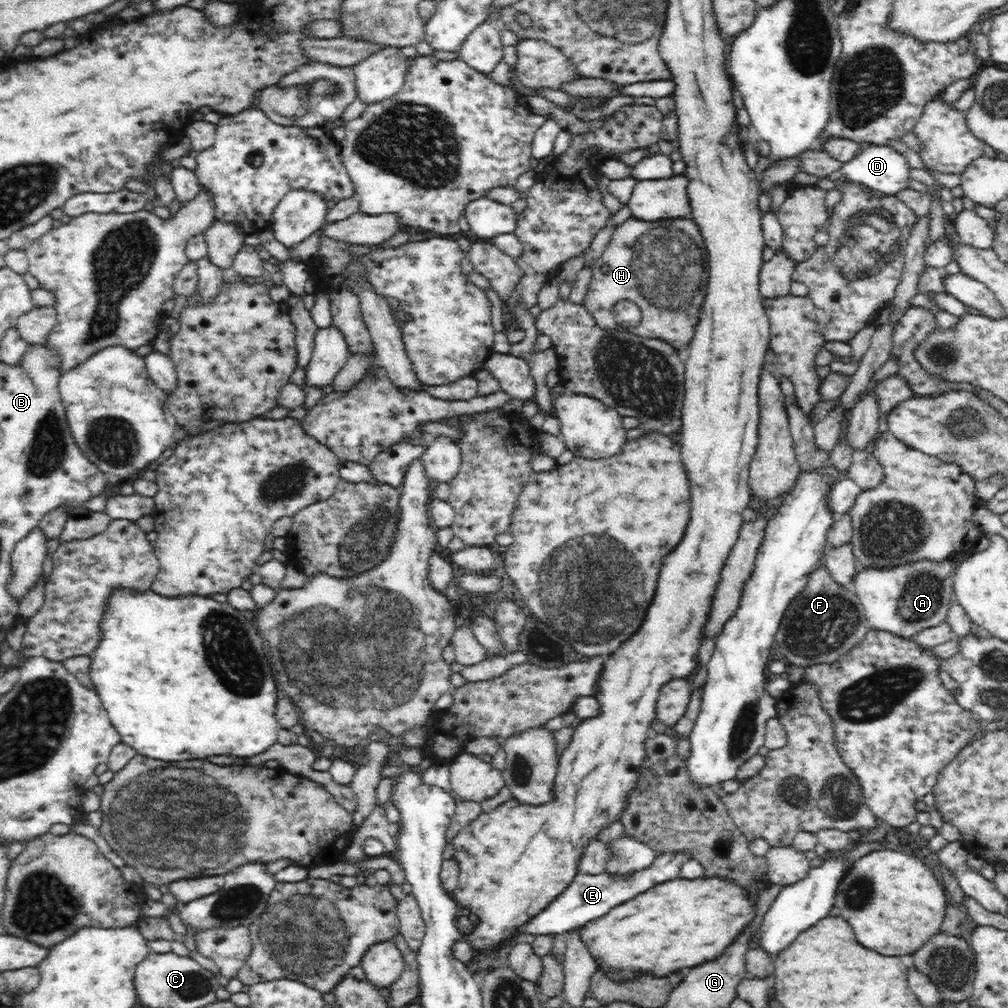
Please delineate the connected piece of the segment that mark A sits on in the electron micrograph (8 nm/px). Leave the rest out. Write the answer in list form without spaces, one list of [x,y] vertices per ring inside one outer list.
[[[922,560],[887,568],[866,567],[859,569],[851,589],[862,603],[870,628],[910,639],[925,628],[938,626],[947,620],[953,602],[954,570],[956,566],[952,566],[949,560],[942,563]]]

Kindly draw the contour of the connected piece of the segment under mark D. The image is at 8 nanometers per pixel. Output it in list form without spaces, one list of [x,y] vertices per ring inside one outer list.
[[[864,145],[857,157],[843,163],[842,177],[861,182],[884,196],[895,196],[901,190],[910,189],[910,165],[906,155],[894,147]]]

